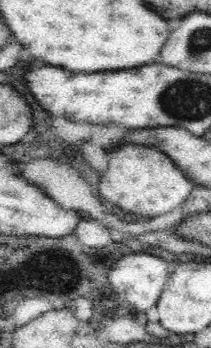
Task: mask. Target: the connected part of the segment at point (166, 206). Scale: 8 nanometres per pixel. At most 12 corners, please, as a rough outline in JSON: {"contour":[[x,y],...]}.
{"contour":[[152,145],[105,148],[100,196],[156,218],[193,182]]}

